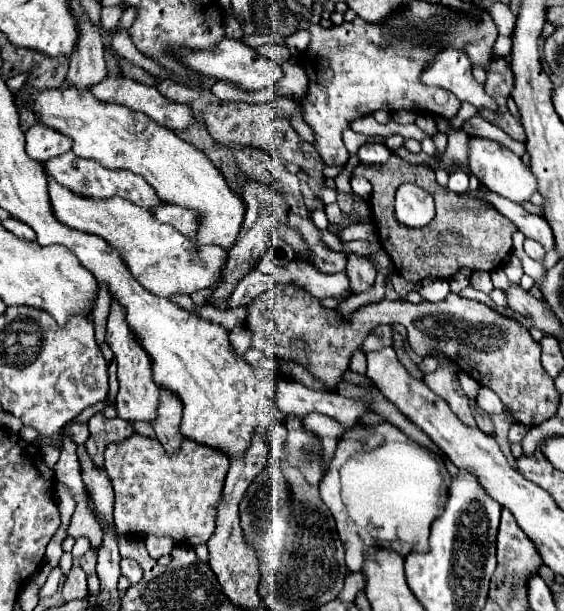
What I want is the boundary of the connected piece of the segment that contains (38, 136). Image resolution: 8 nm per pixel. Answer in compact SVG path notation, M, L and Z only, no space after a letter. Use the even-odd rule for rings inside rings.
M43 124L31 126L25 132L25 136L27 154L39 162L47 162L49 158L55 158L71 150L71 140L67 140L67 136L59 136L59 132L55 132L53 128L43 128Z

